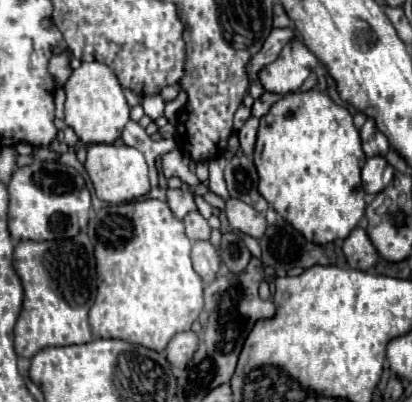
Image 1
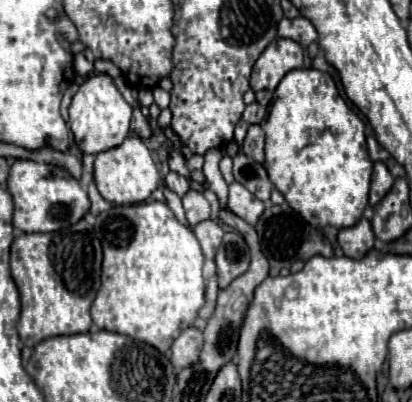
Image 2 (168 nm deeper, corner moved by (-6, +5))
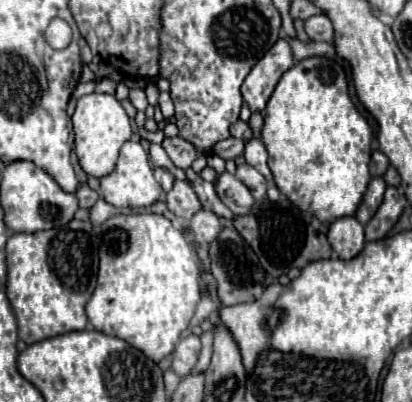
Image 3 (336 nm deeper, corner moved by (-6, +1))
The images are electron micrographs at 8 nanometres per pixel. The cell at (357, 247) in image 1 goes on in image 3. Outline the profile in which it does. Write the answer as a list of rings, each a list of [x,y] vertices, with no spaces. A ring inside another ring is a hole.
[[[344,216],[338,218],[330,224],[328,230],[328,242],[332,250],[338,254],[342,260],[354,258],[366,244],[364,240],[364,228],[354,216]]]

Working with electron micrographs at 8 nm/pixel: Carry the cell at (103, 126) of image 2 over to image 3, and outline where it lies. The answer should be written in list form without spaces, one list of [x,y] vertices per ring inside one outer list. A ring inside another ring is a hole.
[[[96,92],[82,96],[76,104],[72,126],[74,126],[74,150],[86,176],[94,178],[108,176],[116,166],[122,144],[128,142],[132,136],[130,118],[126,110],[120,106],[118,98],[112,94],[96,94]]]

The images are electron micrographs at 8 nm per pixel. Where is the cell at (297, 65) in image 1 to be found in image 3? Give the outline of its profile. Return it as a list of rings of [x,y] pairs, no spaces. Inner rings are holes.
[[[278,40],[250,70],[242,84],[242,98],[252,112],[262,112],[280,76],[294,66],[294,56],[286,40]]]

